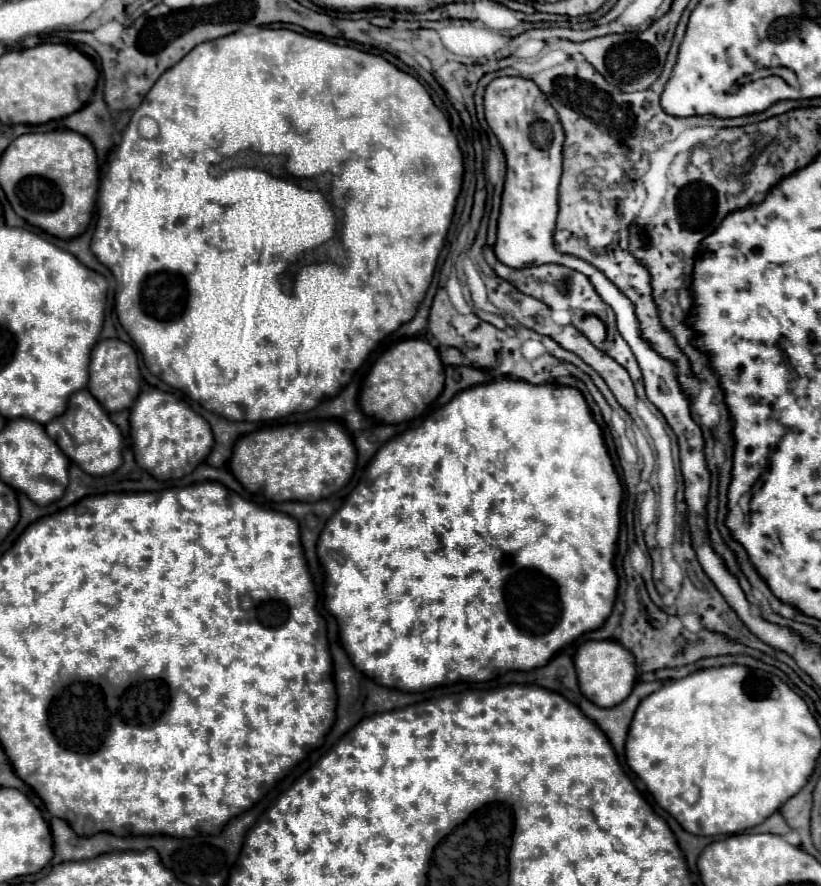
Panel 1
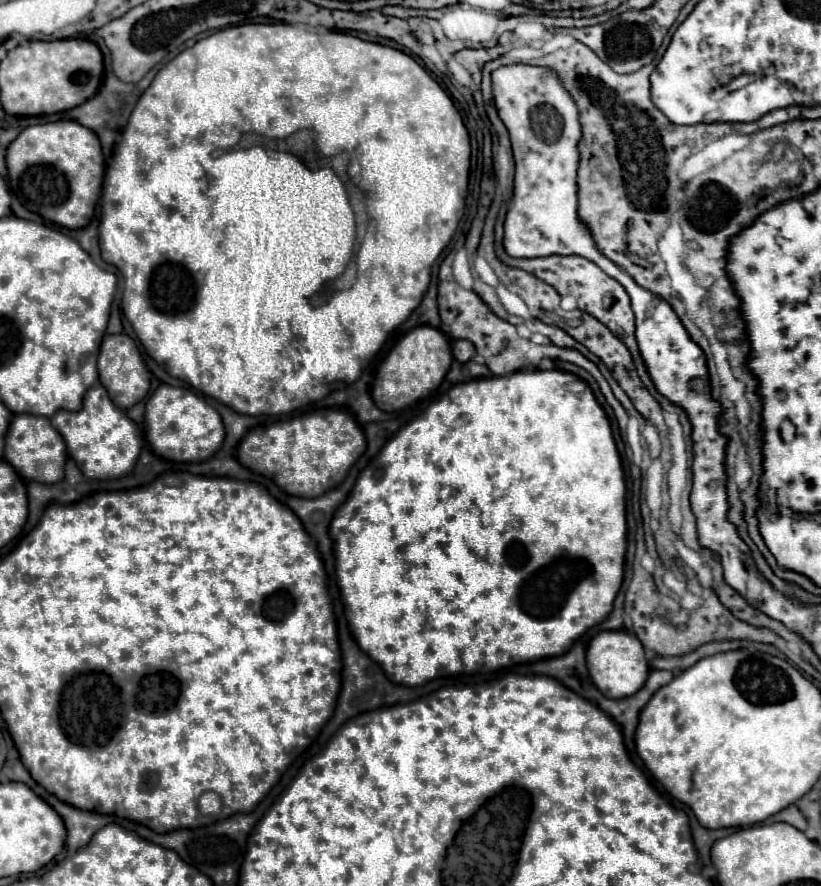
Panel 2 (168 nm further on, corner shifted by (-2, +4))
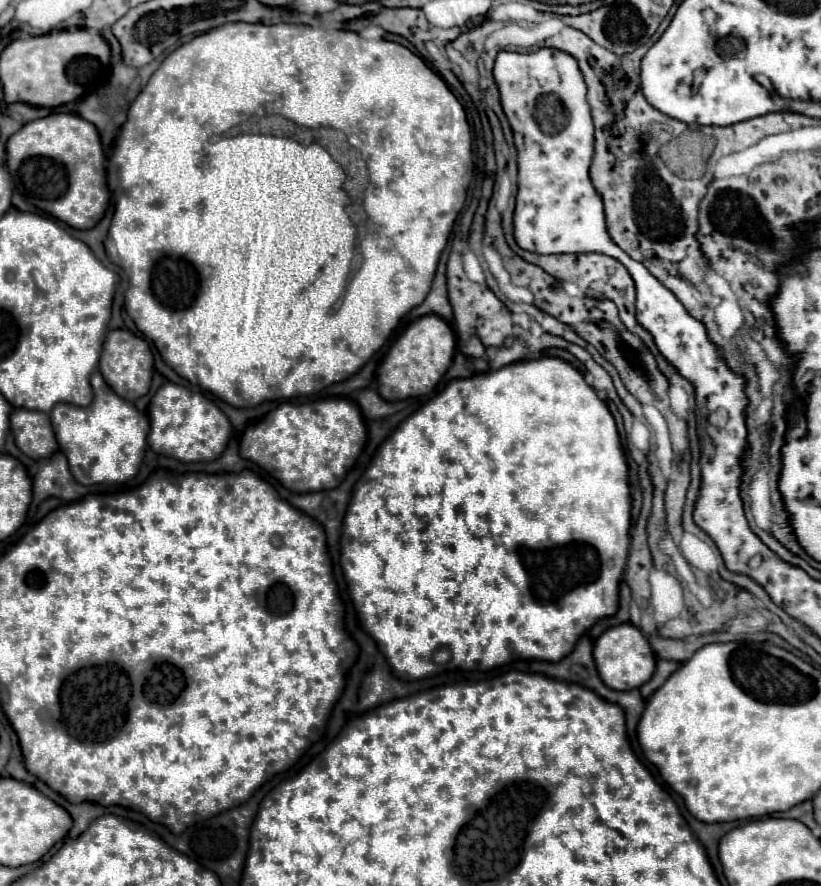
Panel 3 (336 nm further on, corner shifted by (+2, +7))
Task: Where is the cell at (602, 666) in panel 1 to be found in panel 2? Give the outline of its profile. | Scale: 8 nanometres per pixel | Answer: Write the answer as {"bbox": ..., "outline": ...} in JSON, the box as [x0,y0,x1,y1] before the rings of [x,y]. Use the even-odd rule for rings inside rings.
{"bbox":[587,631,649,699],"outline":[[[601,631],[587,649],[587,669],[593,679],[593,683],[599,687],[605,697],[621,699],[637,693],[647,677],[649,677],[649,665],[645,659],[645,649],[641,641],[627,631]]]}

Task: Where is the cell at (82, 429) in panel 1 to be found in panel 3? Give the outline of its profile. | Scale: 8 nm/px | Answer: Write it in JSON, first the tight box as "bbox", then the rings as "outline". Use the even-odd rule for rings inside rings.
{"bbox":[51,372,149,486],"outline":[[[95,372],[91,376],[91,388],[93,388],[93,402],[85,408],[73,406],[73,404],[57,404],[51,410],[51,424],[53,430],[57,434],[57,442],[61,452],[67,456],[69,460],[69,470],[75,476],[75,480],[83,486],[91,486],[91,484],[123,484],[127,480],[131,480],[137,474],[139,462],[145,454],[145,446],[147,446],[147,434],[149,434],[149,420],[127,400],[119,398],[103,380],[103,376],[99,372]]]}

